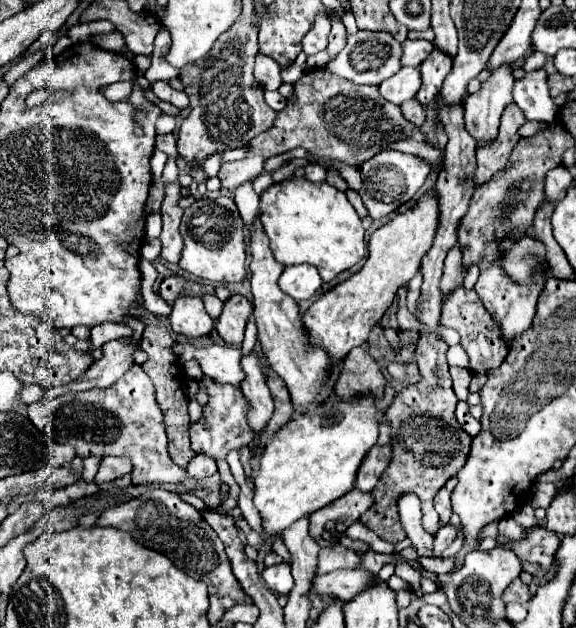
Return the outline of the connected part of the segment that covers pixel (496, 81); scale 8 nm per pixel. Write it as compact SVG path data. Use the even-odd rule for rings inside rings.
M504 64L498 70L492 70L488 82L482 82L478 94L470 94L464 100L464 122L466 132L476 140L490 140L498 134L502 110L512 104L512 86L514 76L510 66Z

